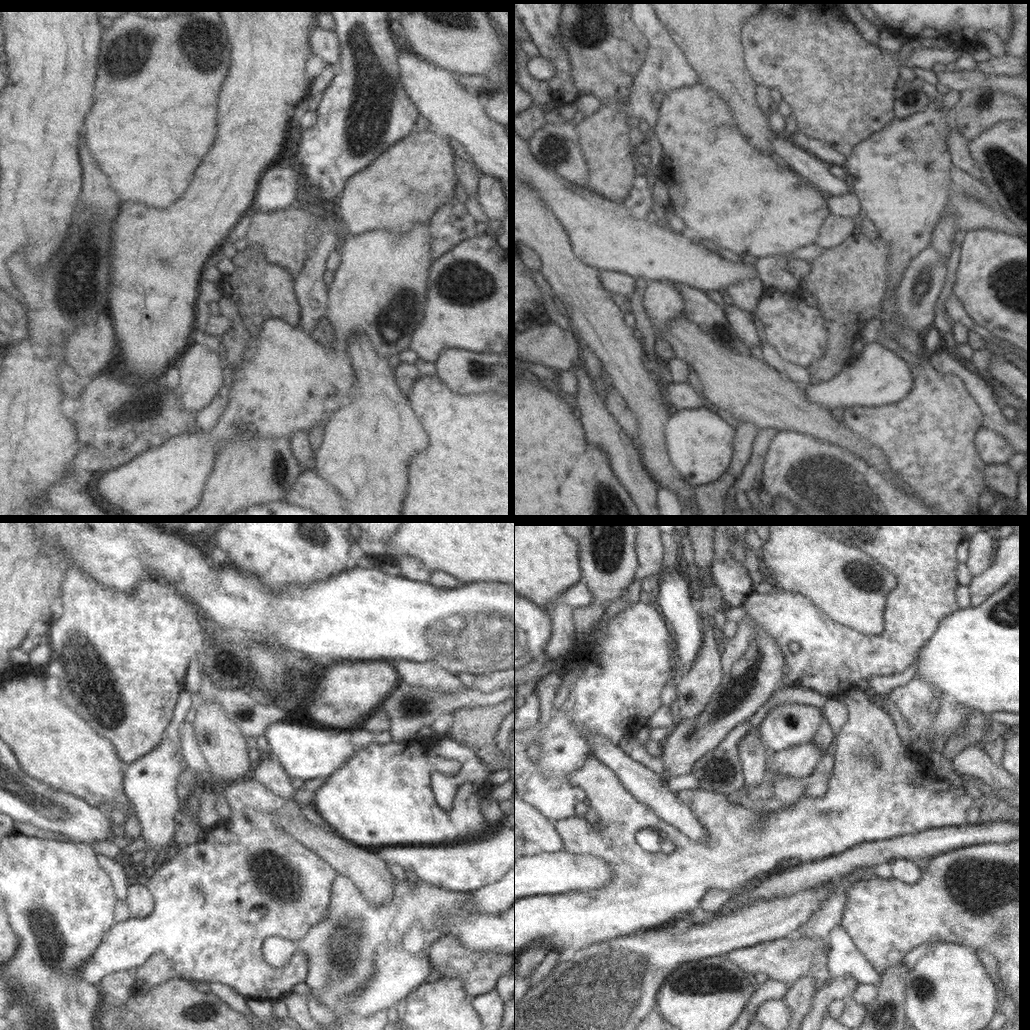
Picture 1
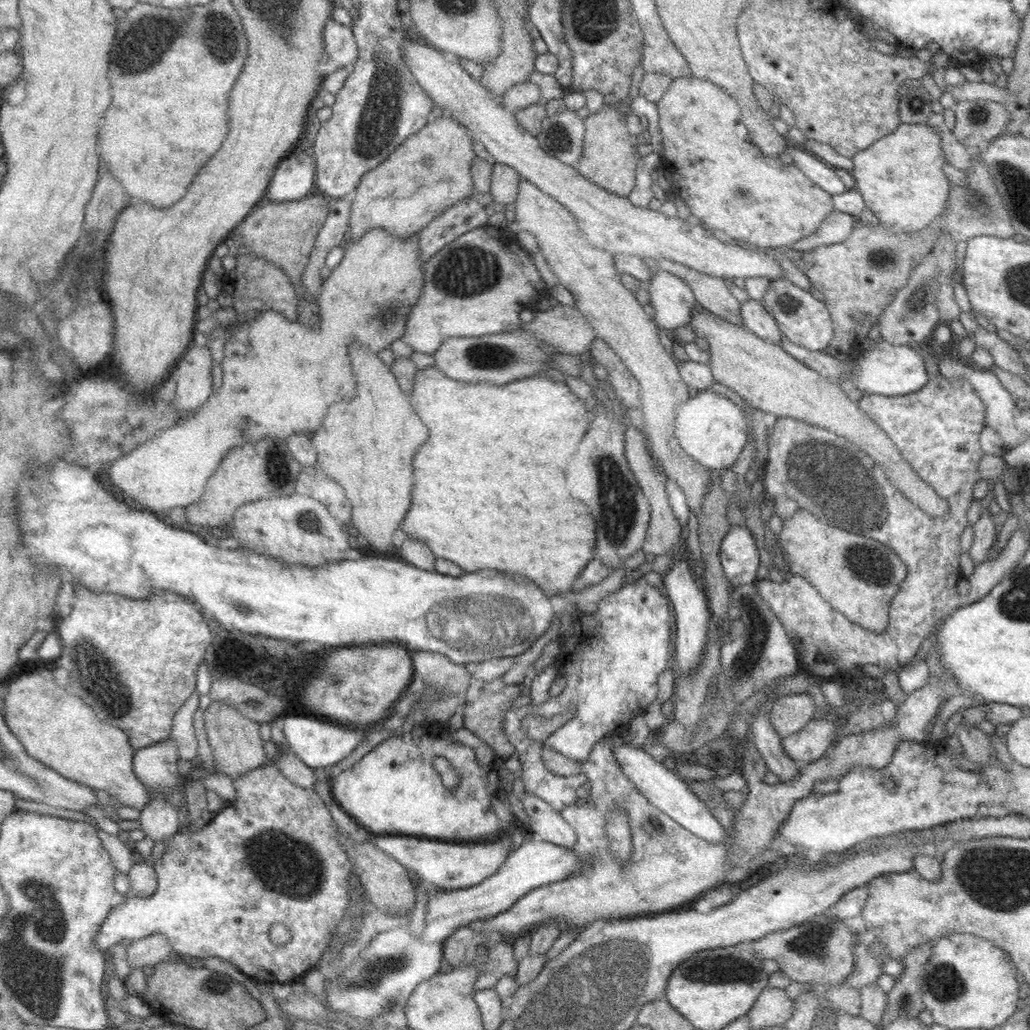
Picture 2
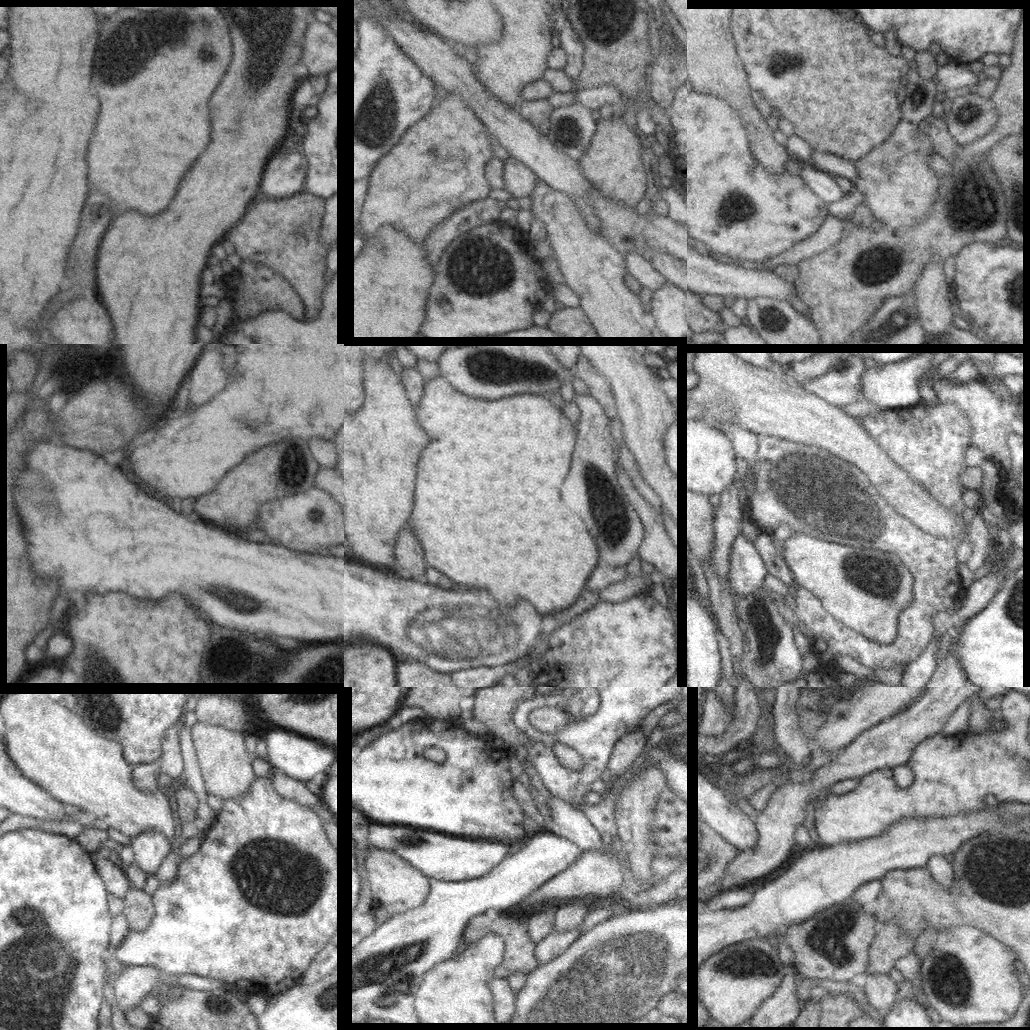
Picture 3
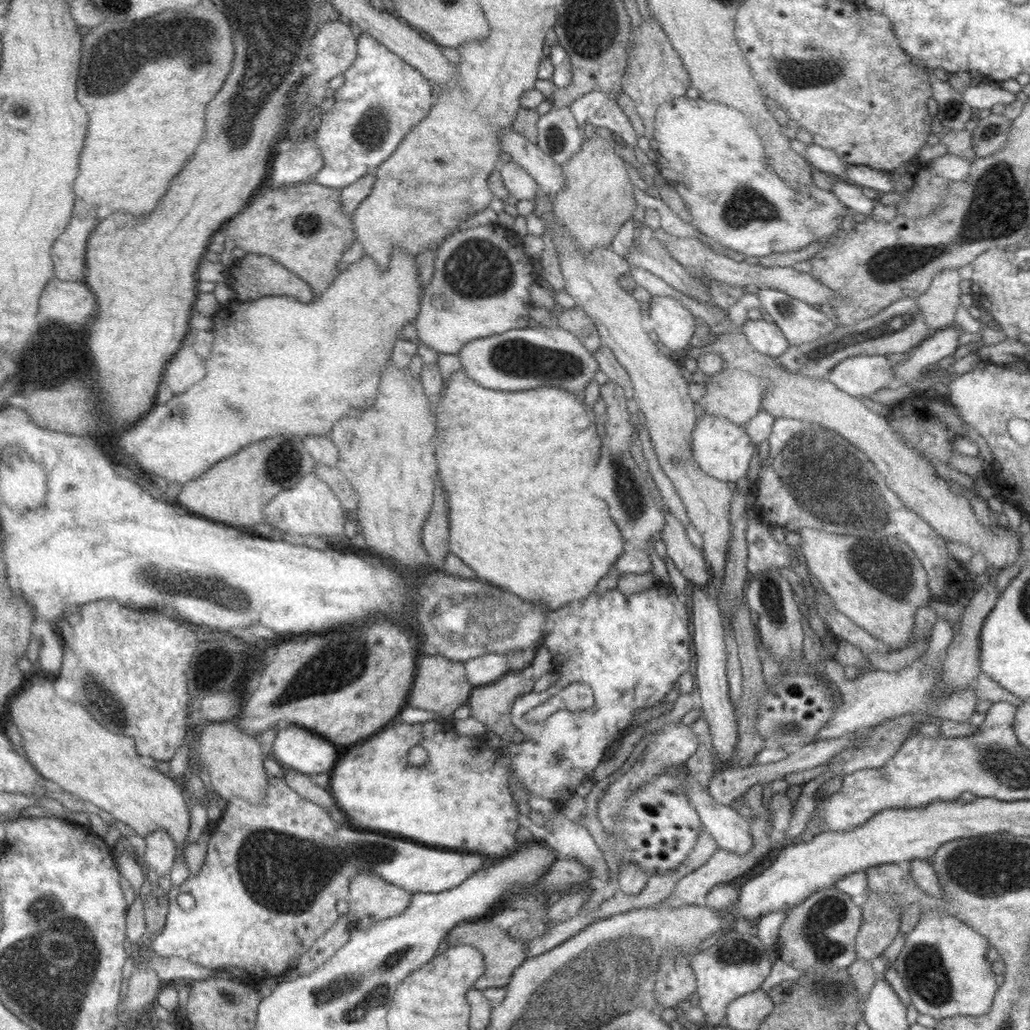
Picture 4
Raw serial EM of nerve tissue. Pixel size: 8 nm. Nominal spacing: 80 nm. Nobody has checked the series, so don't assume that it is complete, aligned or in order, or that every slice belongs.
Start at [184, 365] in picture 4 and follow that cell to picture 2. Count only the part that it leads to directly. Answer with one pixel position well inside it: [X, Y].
[192, 375]

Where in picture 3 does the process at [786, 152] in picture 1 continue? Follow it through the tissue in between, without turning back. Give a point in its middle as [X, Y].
[821, 183]

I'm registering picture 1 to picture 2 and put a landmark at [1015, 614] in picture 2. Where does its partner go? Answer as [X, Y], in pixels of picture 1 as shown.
[1014, 622]

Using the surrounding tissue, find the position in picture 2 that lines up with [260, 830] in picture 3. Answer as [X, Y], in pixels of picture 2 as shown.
[274, 817]

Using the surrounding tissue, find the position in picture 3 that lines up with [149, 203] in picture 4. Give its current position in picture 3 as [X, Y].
[157, 207]

